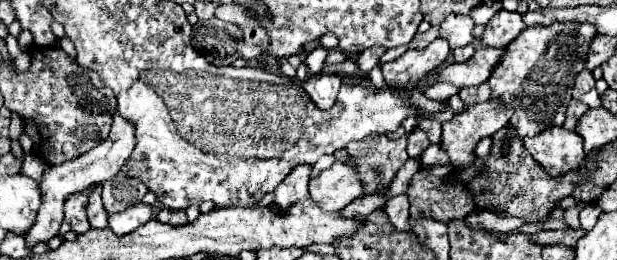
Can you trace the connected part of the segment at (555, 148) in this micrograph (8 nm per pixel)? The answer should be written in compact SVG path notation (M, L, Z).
M562 126L548 128L534 138L526 138L524 148L552 178L580 170L586 158L586 154L582 152L580 136Z

